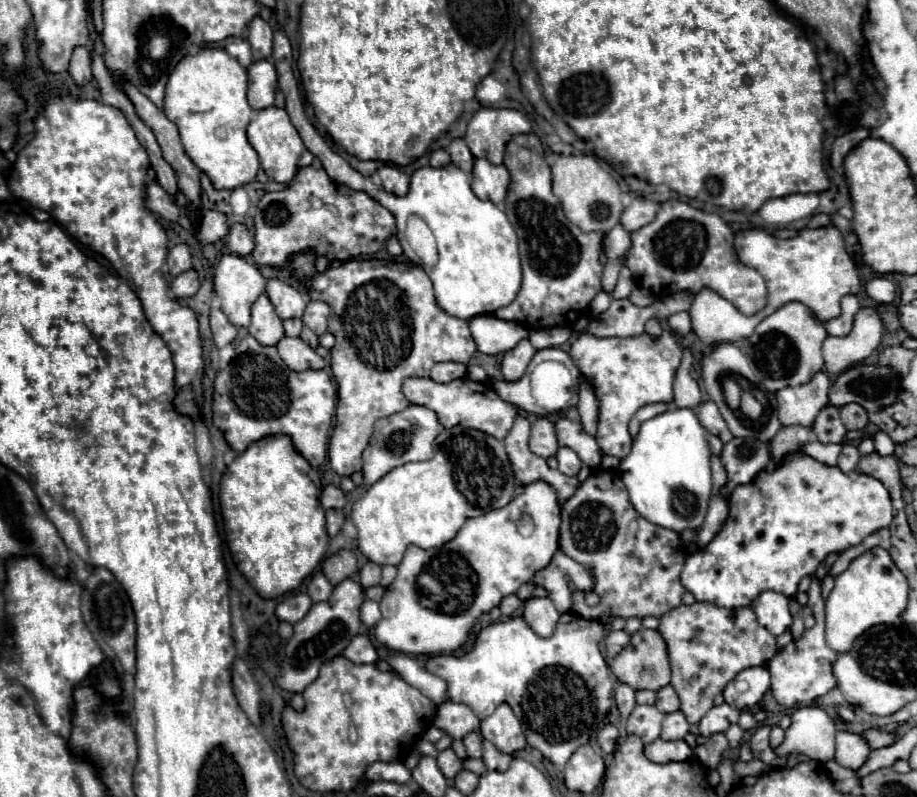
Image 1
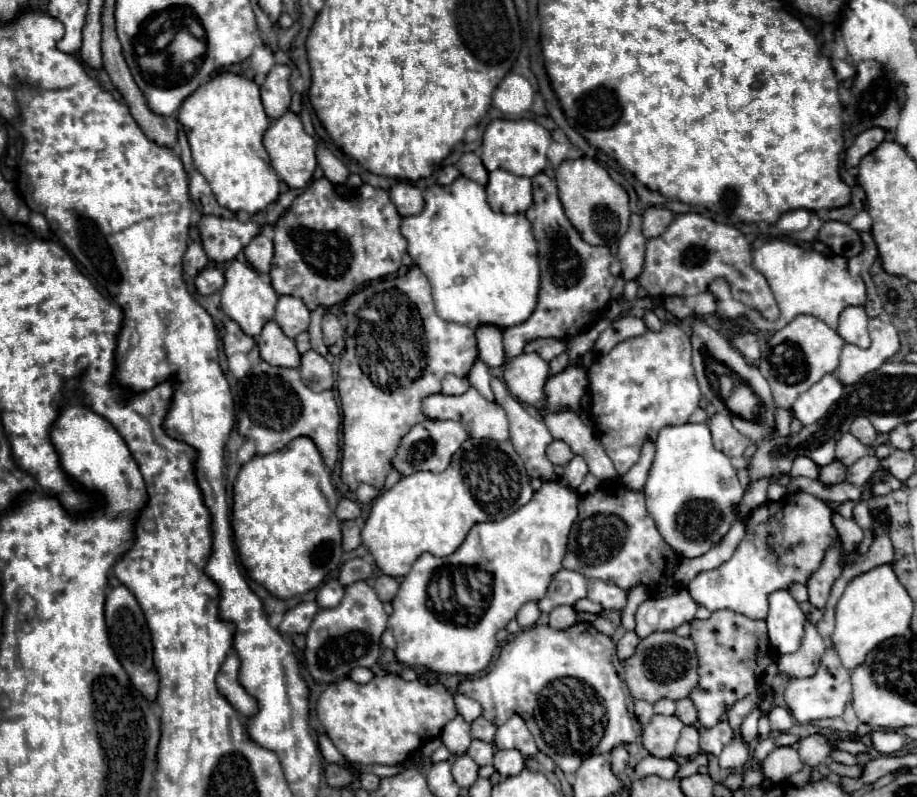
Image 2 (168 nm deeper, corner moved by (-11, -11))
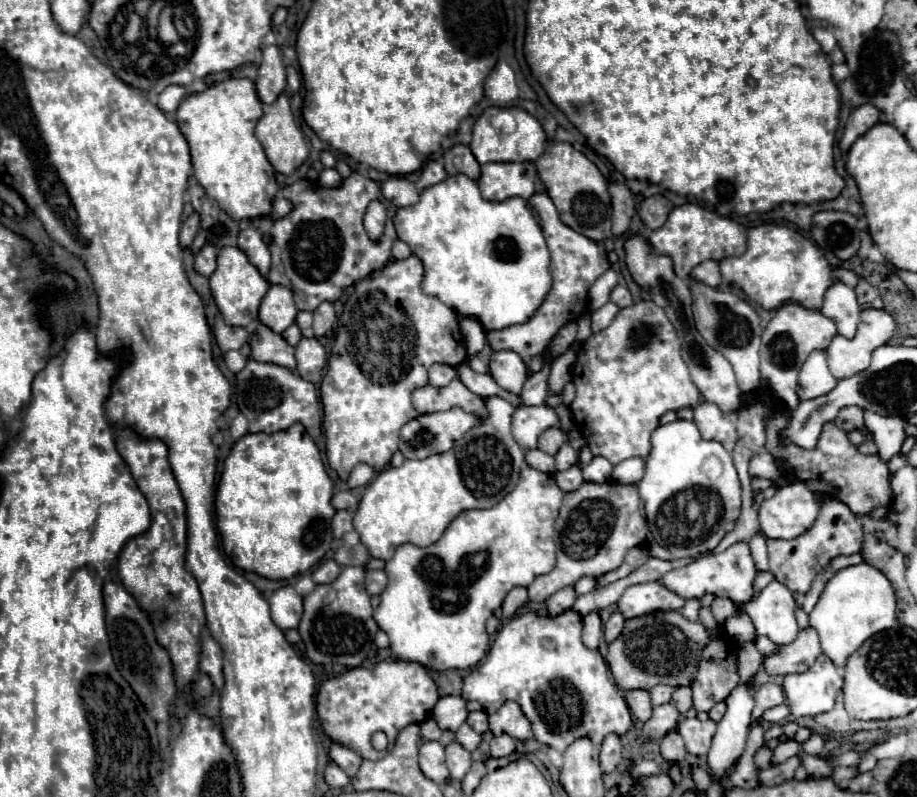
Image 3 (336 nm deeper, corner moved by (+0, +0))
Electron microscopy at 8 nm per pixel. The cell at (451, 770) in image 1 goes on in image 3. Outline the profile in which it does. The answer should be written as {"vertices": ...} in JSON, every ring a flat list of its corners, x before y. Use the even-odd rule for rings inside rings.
{"vertices":[[451,742,447,748,447,768,453,780,463,780,463,776,469,772,471,768,471,754,459,744,459,742]]}

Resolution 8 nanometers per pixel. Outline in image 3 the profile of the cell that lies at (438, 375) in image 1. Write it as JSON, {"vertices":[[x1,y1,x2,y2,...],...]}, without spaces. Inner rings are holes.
{"vertices":[[433,364,429,368,429,384,435,386,435,388,447,386,455,376,457,376,455,374,455,368,451,368,447,364]]}

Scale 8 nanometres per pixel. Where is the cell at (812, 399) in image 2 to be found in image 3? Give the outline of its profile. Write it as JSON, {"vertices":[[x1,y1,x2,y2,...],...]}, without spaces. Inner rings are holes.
{"vertices":[[813,350,799,372,799,396,801,396,801,400,823,396,823,394,831,392,835,388,835,384,837,384,837,378,827,368,825,352]]}

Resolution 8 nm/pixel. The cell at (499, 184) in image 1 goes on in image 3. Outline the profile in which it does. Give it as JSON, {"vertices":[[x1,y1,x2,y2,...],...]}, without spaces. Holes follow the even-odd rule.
{"vertices":[[517,162,517,164,483,164,481,166,481,178,477,180,481,196,485,200,491,202,503,202,507,198,513,196,521,196,525,200,529,200,535,192,535,180,537,180,537,172,535,166,531,162]]}

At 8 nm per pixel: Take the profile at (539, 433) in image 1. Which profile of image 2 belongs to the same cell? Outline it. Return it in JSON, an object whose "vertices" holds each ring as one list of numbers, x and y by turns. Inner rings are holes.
{"vertices":[[552,441,548,445,548,449,546,449,546,457,554,465,566,465,574,457,574,453,572,453,572,449,564,441]]}

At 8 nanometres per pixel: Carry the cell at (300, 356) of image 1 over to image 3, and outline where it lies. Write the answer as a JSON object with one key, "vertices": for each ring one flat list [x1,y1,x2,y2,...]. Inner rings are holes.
{"vertices":[[301,338,301,342,295,348,295,358,297,358,297,374,303,380,309,380,313,384,321,382,327,364,327,352,317,342,317,338]]}

